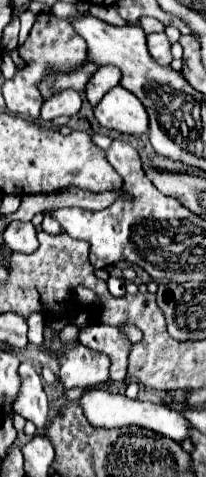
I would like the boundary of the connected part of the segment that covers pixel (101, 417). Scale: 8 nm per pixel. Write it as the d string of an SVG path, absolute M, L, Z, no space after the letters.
M92 388L88 392L84 392L78 400L80 408L84 410L84 416L90 420L90 424L94 424L96 428L122 428L122 426L142 426L142 428L150 428L152 432L164 434L176 442L188 438L188 426L190 422L178 414L168 410L162 404L154 404L154 402L140 402L140 400L128 400L122 394L112 394L100 388Z

